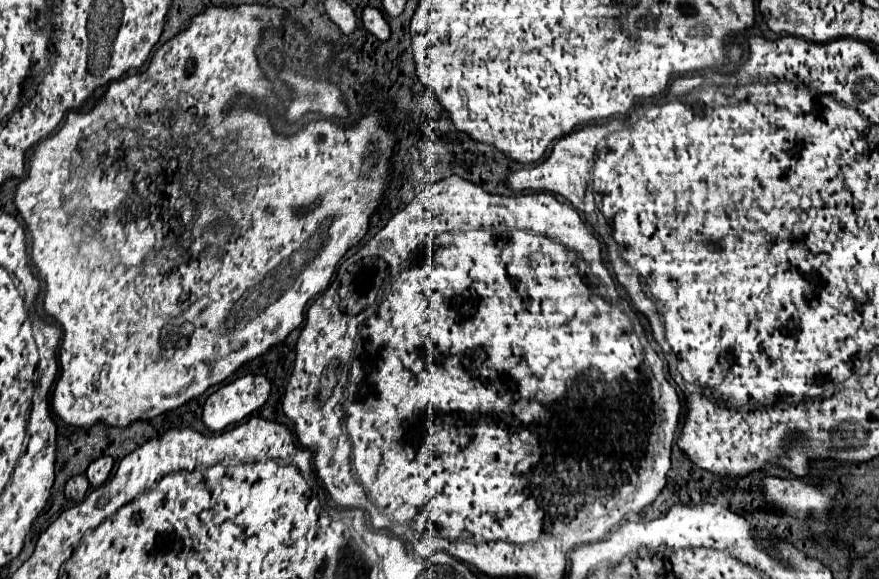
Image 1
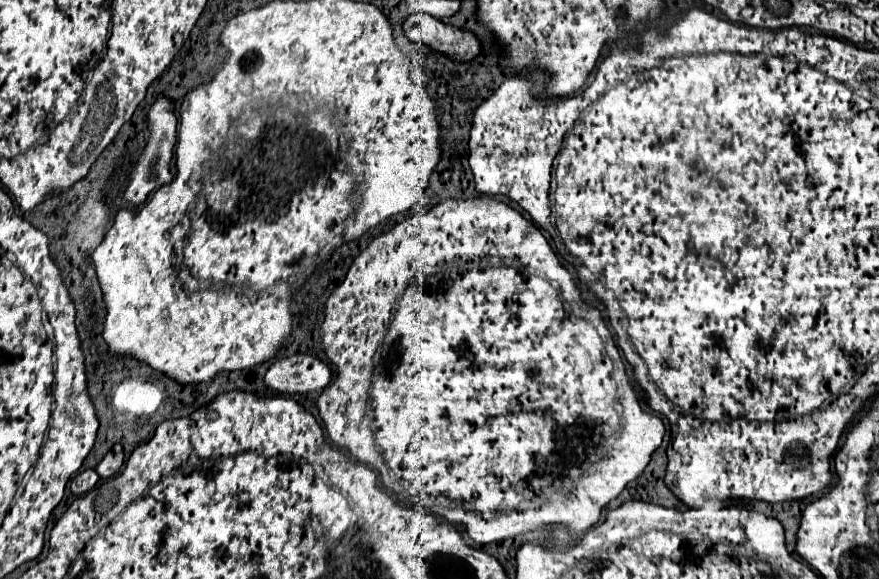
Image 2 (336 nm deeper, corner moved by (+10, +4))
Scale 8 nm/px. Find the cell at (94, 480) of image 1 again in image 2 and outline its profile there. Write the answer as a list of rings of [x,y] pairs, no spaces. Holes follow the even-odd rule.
[[[115,444],[115,446],[103,456],[103,460],[97,464],[97,474],[99,474],[101,478],[111,478],[111,476],[115,476],[117,470],[121,468],[121,464],[123,464],[123,458],[125,458],[123,446],[121,446],[121,444]]]

